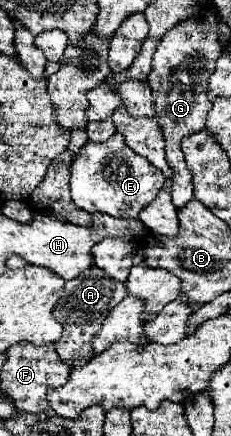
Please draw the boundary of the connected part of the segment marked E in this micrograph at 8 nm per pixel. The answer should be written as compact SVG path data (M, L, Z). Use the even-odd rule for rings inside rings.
M114 133L104 143L88 141L76 159L72 161L70 173L70 195L72 201L88 213L106 213L110 217L136 219L140 209L148 205L156 193L164 187L164 175L152 167L142 155L134 153L120 133Z

